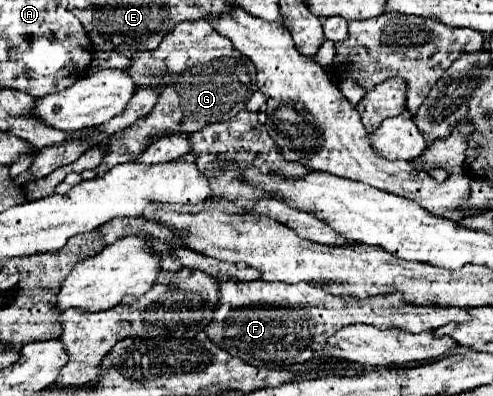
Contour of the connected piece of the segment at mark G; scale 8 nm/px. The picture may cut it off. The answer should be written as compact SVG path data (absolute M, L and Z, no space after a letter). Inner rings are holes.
M207 20L179 22L171 34L165 34L161 46L151 52L135 54L127 70L131 70L131 78L135 78L137 88L159 86L159 100L147 116L135 120L135 124L131 124L127 130L111 136L111 142L107 142L105 148L105 156L97 166L97 176L105 174L115 164L137 160L155 138L177 132L193 134L213 122L231 120L245 108L247 100L257 90L253 62L241 56L227 38L211 30ZM165 74L169 74L167 84L159 80Z

